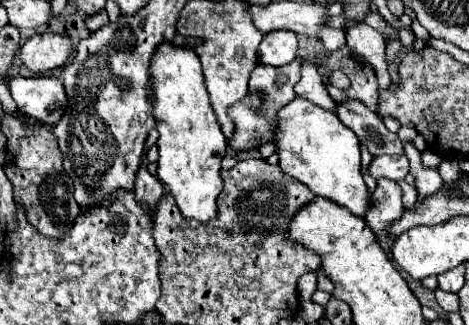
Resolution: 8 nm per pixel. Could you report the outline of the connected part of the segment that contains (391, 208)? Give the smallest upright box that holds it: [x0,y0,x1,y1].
[365,179,403,237]

